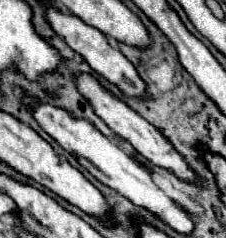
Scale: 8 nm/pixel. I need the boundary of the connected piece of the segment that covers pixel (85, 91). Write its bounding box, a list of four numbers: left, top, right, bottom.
[77,74,201,184]

